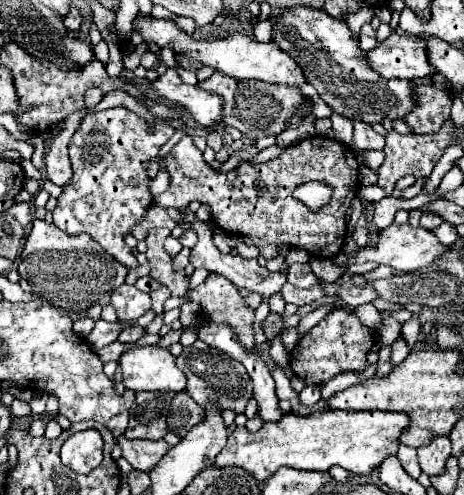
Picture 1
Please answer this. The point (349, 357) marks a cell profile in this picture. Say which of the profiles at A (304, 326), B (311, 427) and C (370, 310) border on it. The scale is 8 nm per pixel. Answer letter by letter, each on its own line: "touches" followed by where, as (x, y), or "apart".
A: touches (318, 322)
B: apart
C: touches (366, 327)

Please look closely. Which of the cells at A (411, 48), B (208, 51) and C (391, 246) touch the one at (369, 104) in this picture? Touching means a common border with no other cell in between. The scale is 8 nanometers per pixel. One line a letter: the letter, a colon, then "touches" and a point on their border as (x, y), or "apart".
A: touches (382, 75)
B: touches (291, 57)
C: apart

